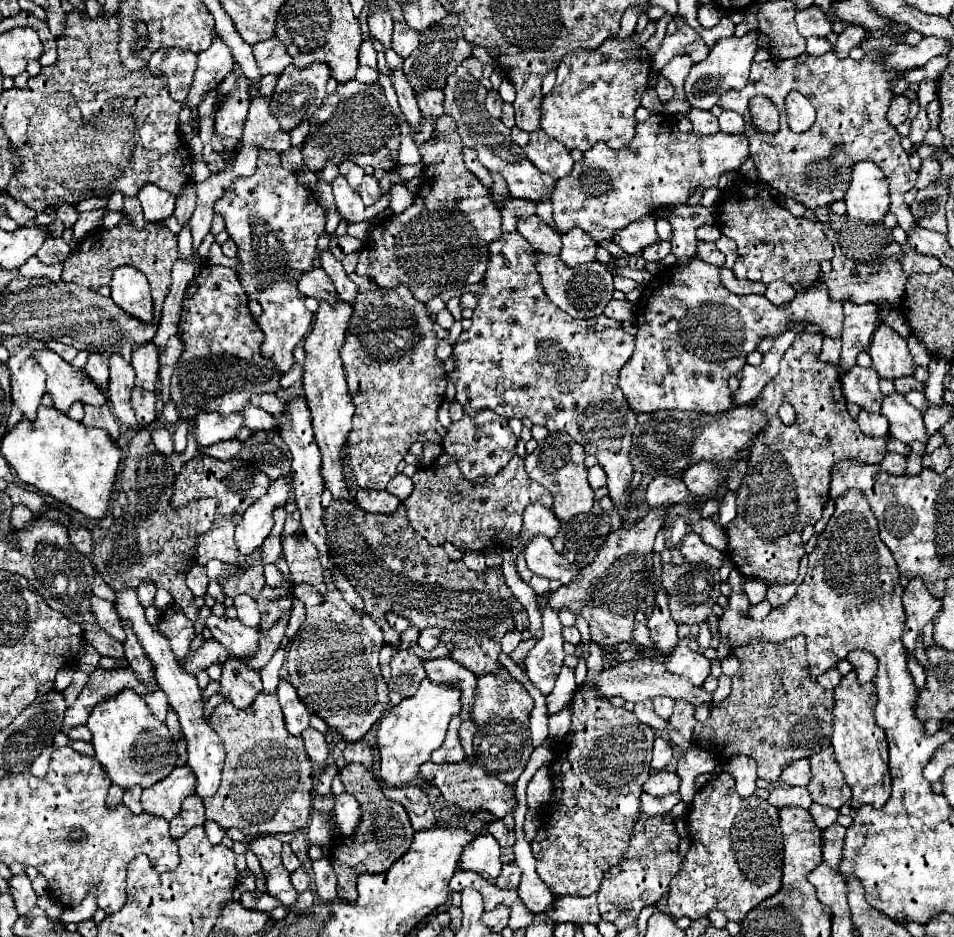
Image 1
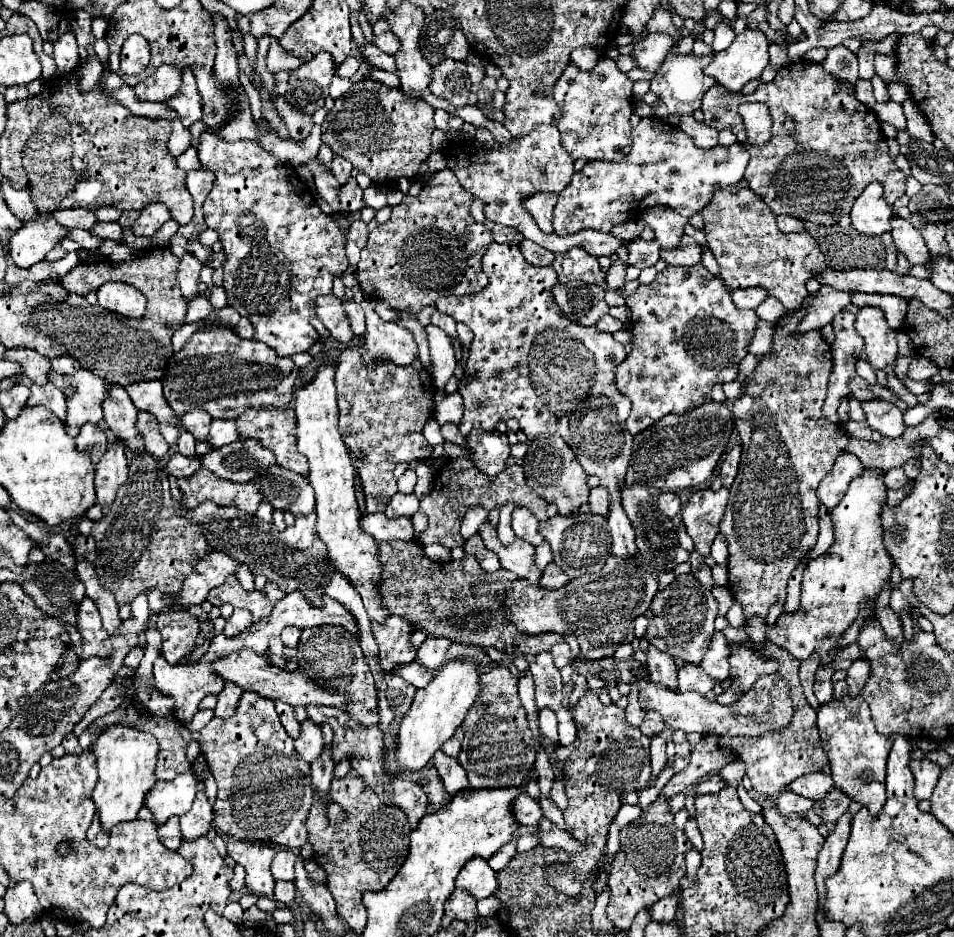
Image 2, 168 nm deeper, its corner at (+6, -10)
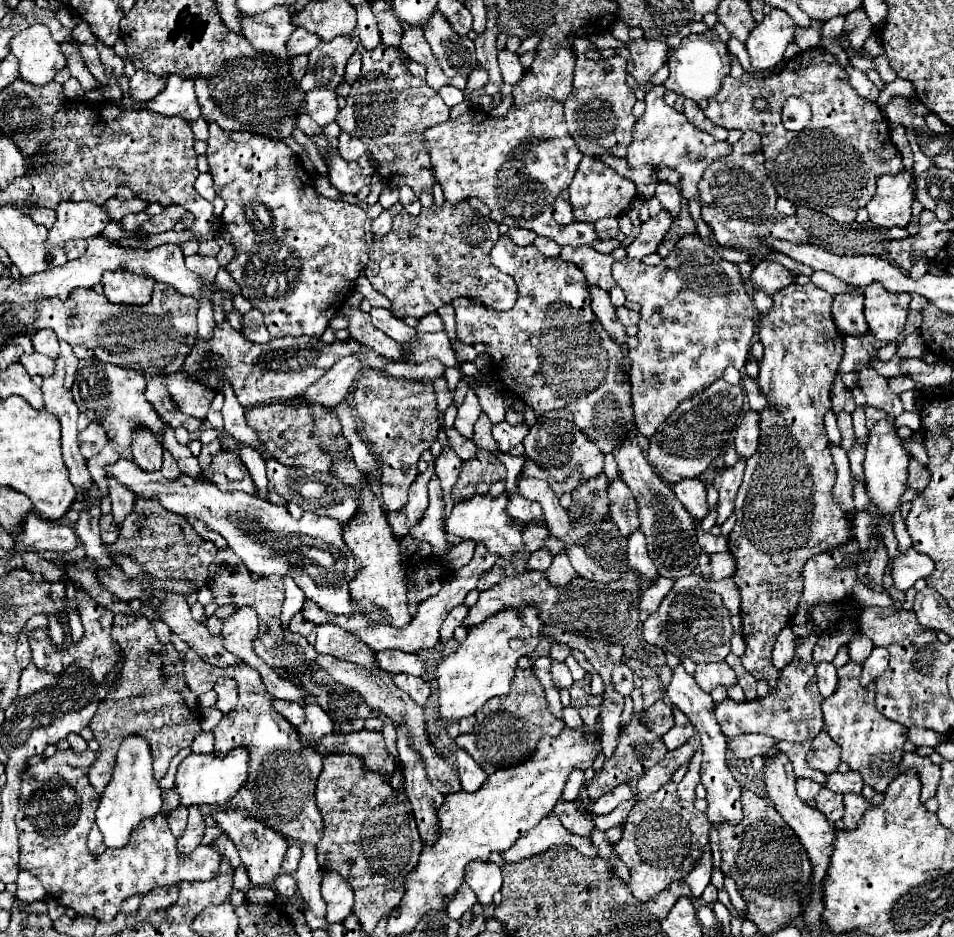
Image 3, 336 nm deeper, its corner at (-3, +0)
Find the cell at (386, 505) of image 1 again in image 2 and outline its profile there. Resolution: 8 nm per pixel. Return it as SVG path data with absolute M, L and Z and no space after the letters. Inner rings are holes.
M383 512L363 514L361 528L375 540L413 540L413 524L409 518L387 518Z

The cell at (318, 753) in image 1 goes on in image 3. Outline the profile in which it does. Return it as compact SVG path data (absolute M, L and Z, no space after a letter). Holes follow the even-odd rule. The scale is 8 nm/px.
M306 704L304 714L306 714L306 720L298 728L302 736L310 740L320 740L320 736L326 736L334 730L334 722L328 718L328 714L318 704Z

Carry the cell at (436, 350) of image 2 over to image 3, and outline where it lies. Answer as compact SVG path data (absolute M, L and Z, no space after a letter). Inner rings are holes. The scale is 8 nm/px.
M428 314L428 316L420 318L416 324L418 332L436 332L440 328L444 328L444 324L442 324L442 318L438 314Z

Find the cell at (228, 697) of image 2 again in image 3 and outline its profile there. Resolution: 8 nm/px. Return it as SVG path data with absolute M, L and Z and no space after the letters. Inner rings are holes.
M218 678L214 684L214 690L218 694L218 702L216 702L218 710L224 714L232 712L232 708L236 706L236 700L238 700L236 682L232 678Z

